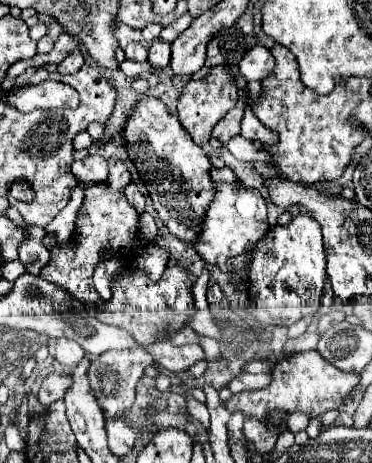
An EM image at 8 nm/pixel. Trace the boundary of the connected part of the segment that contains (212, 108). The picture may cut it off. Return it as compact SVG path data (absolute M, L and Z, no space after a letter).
M217 65L209 71L207 77L199 81L187 81L183 85L179 103L177 103L177 117L183 125L183 129L191 135L191 139L197 145L205 145L209 141L209 135L217 121L223 119L223 115L235 105L235 93L239 93L239 87L235 83L235 73L229 65Z

